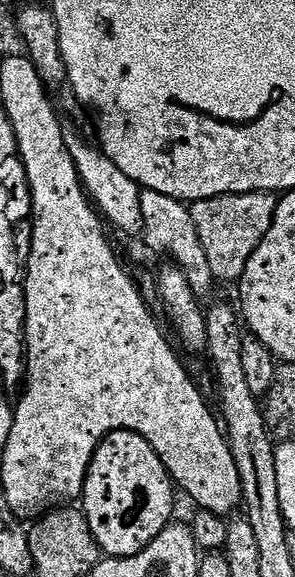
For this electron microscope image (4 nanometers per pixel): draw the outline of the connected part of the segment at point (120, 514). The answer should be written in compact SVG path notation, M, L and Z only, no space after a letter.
M111 431L103 438L103 443L95 450L93 461L87 470L81 496L81 510L89 521L89 529L97 541L100 552L113 559L124 559L141 553L167 527L171 526L175 511L177 488L171 482L171 474L165 469L161 457L135 431Z

